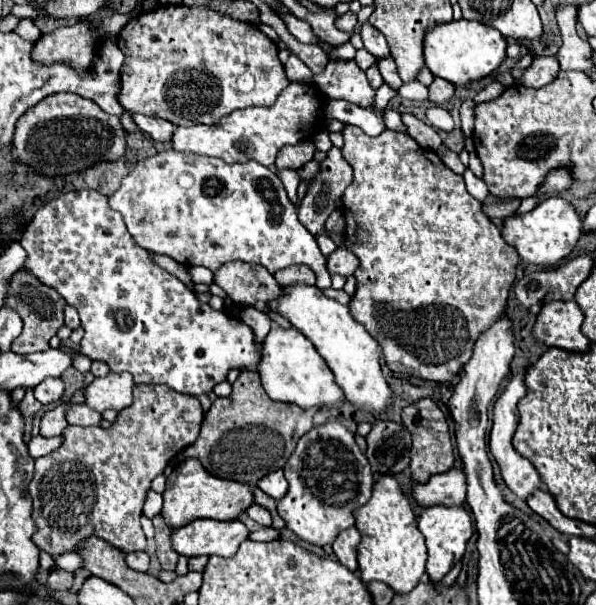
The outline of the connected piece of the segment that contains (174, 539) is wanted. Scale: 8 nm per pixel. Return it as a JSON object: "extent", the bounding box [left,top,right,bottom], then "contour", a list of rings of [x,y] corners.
{"extent":[171,520,247,558],"contour":[[[193,520],[187,526],[175,528],[171,534],[171,548],[185,558],[193,556],[231,556],[243,540],[247,528],[239,520]]]}

